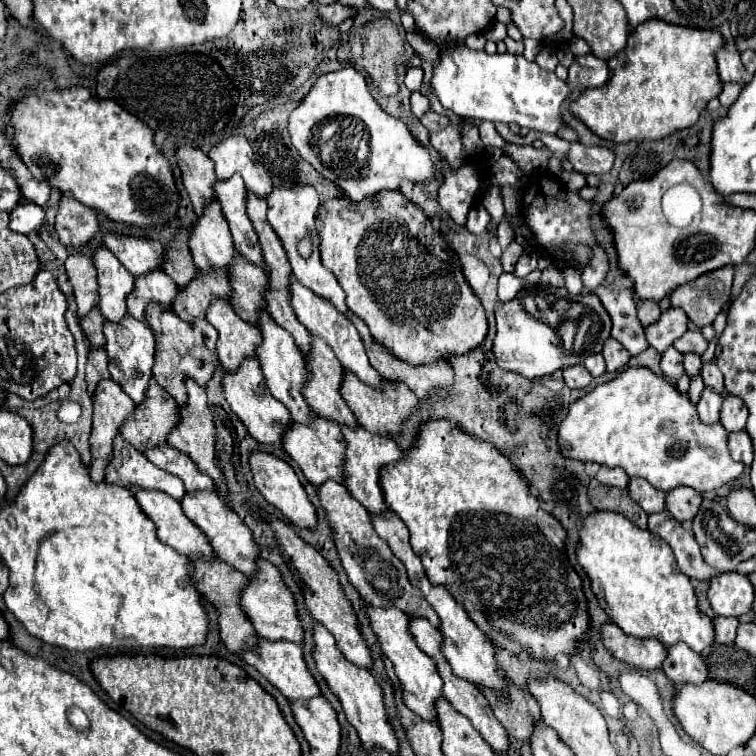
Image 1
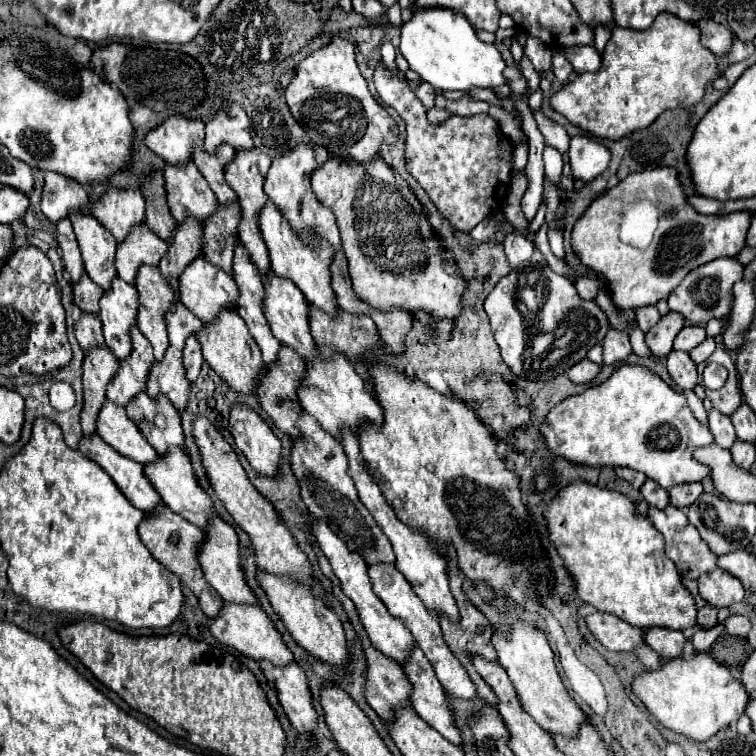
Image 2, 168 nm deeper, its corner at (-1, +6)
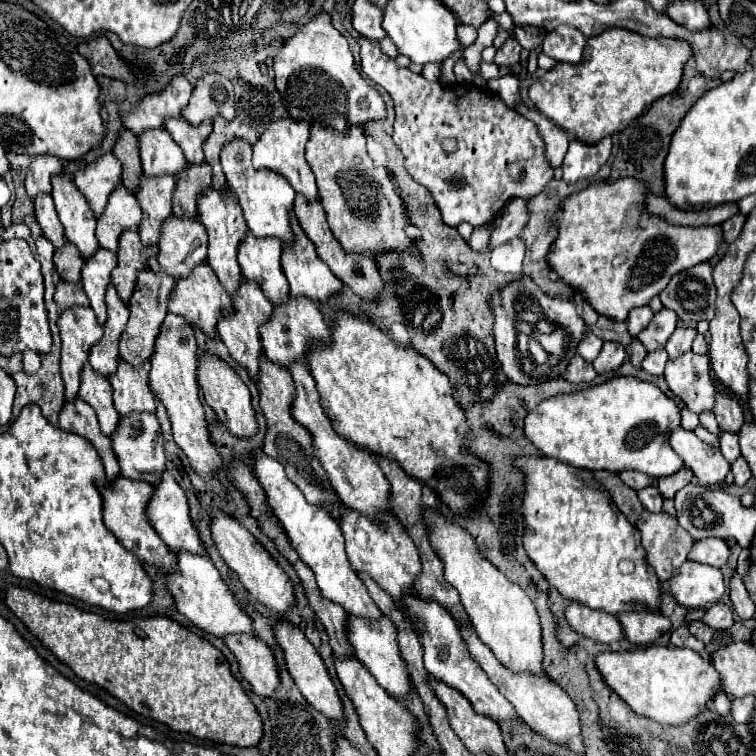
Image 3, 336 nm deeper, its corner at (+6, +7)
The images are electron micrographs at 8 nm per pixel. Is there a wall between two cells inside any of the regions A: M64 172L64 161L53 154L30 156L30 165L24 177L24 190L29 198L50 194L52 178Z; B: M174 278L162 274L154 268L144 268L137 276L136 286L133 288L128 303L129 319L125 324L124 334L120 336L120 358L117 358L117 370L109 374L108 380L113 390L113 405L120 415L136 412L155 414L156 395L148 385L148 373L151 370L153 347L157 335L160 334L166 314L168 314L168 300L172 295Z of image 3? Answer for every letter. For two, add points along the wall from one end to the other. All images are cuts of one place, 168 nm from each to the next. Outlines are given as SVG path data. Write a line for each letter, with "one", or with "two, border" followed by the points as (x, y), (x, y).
A: one
B: two, border (120, 356), (132, 366), (138, 366), (144, 361), (149, 362)

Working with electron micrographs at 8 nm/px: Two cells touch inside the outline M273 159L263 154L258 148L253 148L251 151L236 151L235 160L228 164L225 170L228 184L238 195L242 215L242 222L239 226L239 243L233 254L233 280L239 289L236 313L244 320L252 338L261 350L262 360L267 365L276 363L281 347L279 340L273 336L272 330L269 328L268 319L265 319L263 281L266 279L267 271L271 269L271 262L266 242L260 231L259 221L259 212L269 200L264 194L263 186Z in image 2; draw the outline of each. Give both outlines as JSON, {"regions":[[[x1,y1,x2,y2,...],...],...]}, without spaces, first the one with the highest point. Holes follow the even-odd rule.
{"regions":[[[253,148,251,151,236,151,235,160,228,164,225,170,226,180,236,191,241,208,242,222,239,226,239,243,244,245,244,249,247,249,248,255,251,257,252,263,256,265,262,281,265,281,266,273,271,269,271,262,266,242,264,242,264,237,260,231,259,212,269,200,264,194,263,186,273,159,263,154,258,148]],[[237,244,235,254,233,254,233,280,239,289,239,297,237,297,237,315,242,317,246,327,256,341,257,346,261,350,262,360,265,364,271,365,276,363,278,359,278,351,280,351,281,344,278,339,272,334,271,328,269,328,268,319,265,319,265,306,264,306,264,285,261,276,251,261,247,249,244,249,244,245]]]}

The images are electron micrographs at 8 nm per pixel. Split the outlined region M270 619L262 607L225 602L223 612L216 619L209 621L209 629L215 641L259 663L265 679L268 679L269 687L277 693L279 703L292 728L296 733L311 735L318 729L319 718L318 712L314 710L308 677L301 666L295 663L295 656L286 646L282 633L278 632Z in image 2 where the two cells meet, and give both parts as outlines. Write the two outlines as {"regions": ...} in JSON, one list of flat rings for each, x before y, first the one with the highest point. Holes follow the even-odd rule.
{"regions":[[[225,602,223,612,216,619,209,621,209,629,215,641,233,648,256,663,260,661,269,661,272,665,295,663,295,656,286,646,282,633,278,632,270,619,262,607]],[[260,661,259,666,268,679,269,687,277,693,279,703,296,733,314,733,319,726,318,712,314,710,308,677,301,666,297,663,272,665,269,661]]]}

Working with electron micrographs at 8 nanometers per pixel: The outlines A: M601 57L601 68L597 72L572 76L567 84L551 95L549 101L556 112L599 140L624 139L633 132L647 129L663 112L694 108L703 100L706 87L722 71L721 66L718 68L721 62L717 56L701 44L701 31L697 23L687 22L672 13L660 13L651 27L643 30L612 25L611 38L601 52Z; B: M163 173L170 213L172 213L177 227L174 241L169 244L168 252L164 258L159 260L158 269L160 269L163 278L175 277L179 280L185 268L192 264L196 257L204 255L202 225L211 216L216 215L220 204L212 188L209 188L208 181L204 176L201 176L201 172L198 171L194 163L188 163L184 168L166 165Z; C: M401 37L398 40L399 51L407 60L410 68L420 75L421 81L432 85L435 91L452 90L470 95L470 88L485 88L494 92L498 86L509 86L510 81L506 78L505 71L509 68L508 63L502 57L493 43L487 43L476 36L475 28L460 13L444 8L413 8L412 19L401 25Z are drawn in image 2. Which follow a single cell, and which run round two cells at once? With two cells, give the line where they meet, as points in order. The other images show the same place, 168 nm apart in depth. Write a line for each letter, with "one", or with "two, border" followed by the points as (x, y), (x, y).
A: one
B: two, border (177, 225), (186, 219), (193, 218), (201, 226)
C: one

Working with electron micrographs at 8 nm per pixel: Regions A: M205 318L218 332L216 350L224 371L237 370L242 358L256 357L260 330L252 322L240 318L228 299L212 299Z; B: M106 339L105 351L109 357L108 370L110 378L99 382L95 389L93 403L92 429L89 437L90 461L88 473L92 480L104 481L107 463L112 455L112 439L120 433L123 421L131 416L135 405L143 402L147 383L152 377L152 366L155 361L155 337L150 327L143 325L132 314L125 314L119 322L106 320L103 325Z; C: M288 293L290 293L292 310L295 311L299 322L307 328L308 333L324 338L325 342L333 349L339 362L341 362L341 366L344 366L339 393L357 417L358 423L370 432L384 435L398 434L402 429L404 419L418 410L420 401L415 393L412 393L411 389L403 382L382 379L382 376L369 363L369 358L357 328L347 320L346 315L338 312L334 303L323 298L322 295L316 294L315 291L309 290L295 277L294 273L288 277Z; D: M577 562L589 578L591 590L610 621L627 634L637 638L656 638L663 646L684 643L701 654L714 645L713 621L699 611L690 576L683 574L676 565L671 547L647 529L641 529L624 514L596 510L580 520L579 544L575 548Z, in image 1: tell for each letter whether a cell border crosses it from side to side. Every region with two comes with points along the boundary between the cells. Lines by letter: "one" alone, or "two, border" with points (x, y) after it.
A: one
B: two, border (110, 378), (112, 377), (136, 404)
C: two, border (344, 368), (350, 369), (363, 381), (375, 388), (380, 386), (382, 379)
D: one

